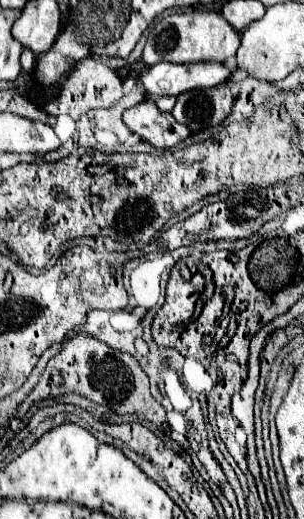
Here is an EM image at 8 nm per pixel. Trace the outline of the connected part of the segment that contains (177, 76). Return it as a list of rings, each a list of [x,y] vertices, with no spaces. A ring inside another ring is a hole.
[[[167,63],[153,65],[143,75],[143,87],[149,95],[181,95],[191,89],[215,87],[231,77],[225,63]]]

